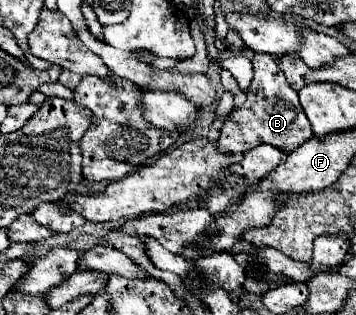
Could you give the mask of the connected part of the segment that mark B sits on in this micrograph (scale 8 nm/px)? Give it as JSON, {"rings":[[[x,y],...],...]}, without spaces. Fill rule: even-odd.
{"rings":[[[254,54],[254,78],[246,92],[246,102],[236,108],[220,130],[216,146],[220,152],[248,152],[260,144],[276,144],[286,152],[296,150],[304,140],[314,132],[300,108],[298,92],[286,82],[284,72],[278,68],[278,62],[268,54]]]}

